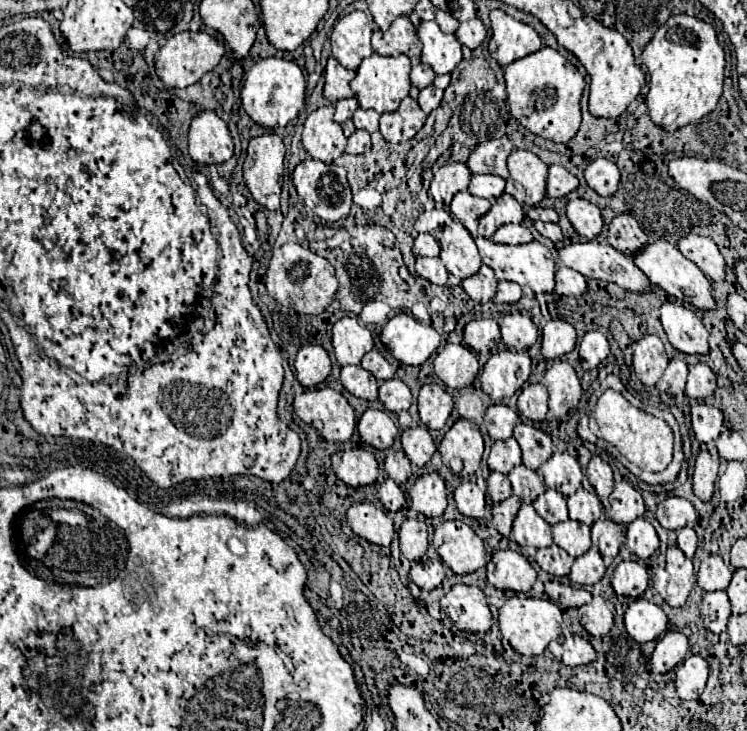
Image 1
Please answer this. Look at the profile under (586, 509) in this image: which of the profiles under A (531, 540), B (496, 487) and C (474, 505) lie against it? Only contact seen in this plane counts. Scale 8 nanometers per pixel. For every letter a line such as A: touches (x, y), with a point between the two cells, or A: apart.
A: apart
B: apart
C: apart

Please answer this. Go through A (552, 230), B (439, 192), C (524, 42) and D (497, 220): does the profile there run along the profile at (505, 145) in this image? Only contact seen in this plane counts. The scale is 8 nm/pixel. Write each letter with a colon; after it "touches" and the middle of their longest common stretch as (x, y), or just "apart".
A: apart
B: touches (468, 168)
C: apart
D: apart

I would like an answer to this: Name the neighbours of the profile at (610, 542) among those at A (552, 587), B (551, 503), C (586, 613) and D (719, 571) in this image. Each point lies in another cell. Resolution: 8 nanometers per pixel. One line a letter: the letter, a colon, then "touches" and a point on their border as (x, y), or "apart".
A: apart
B: apart
C: apart
D: apart

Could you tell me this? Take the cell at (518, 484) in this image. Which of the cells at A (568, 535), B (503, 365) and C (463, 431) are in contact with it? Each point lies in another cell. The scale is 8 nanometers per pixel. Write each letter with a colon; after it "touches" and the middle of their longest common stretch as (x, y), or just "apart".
A: apart
B: apart
C: apart

